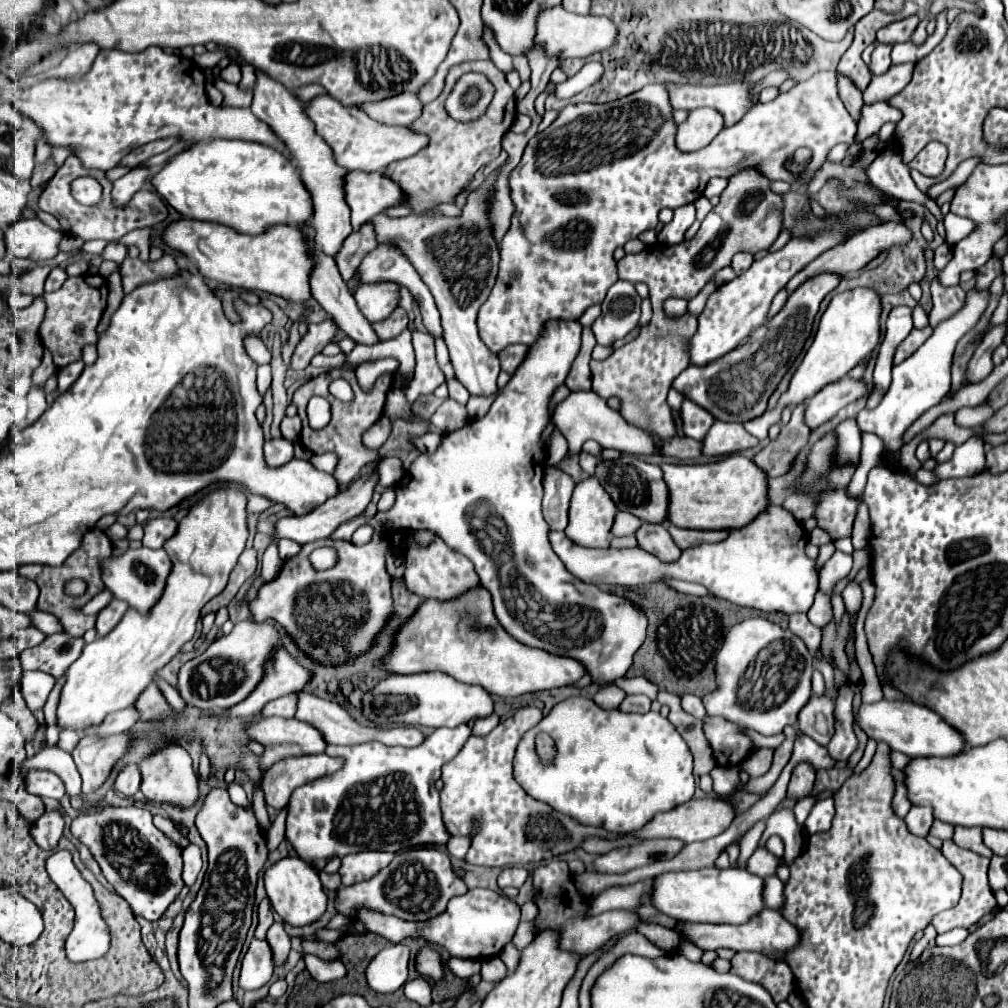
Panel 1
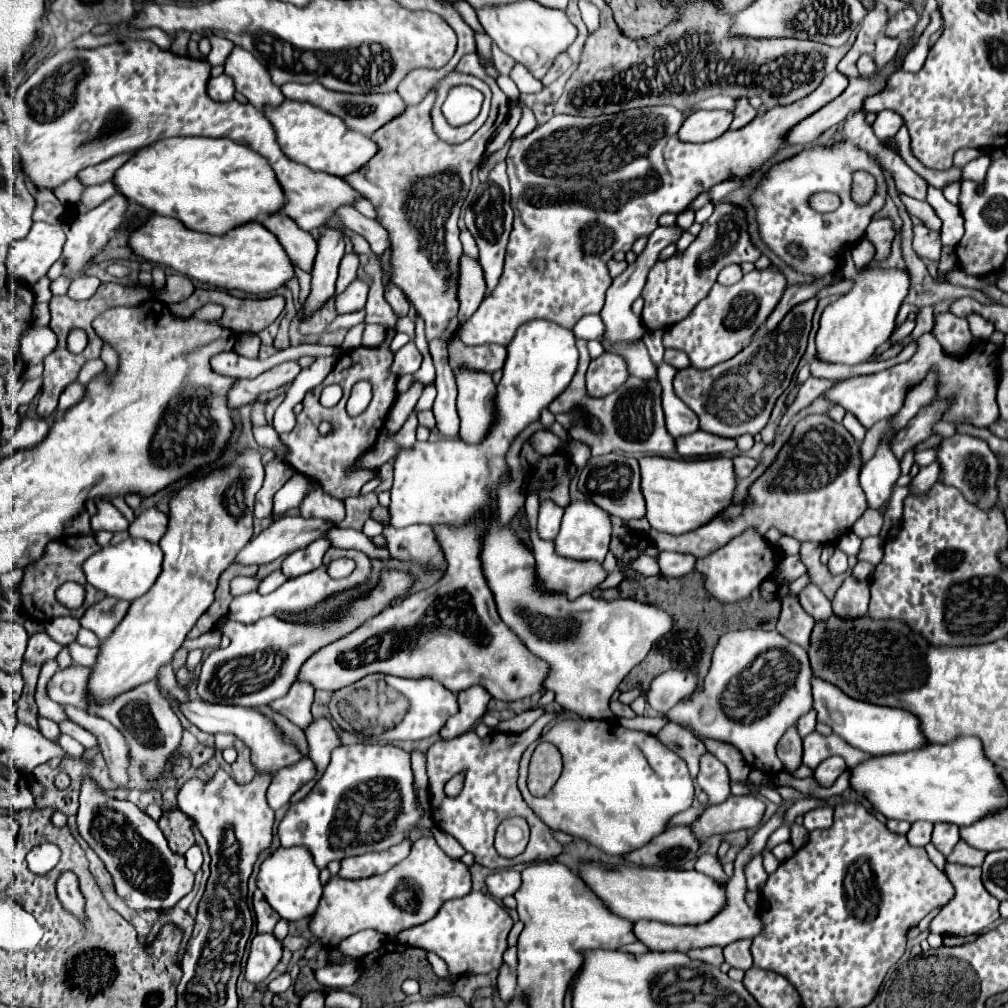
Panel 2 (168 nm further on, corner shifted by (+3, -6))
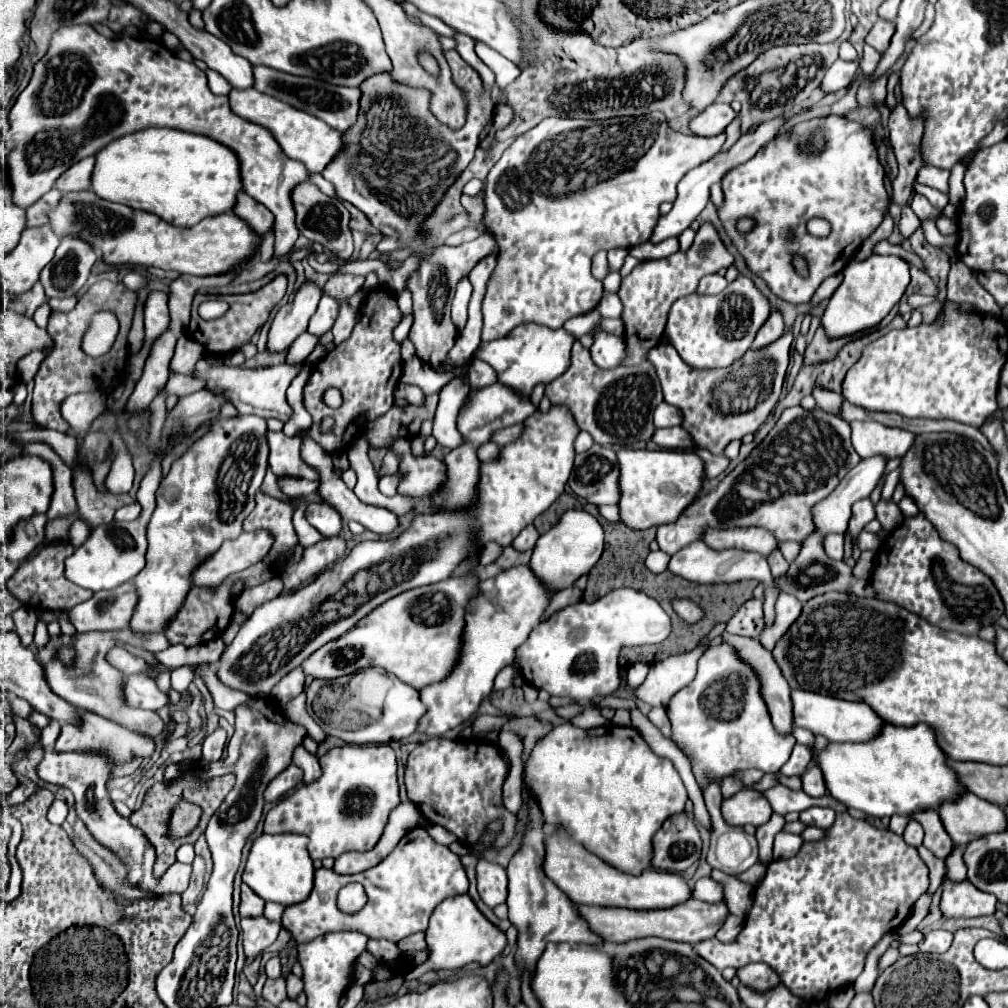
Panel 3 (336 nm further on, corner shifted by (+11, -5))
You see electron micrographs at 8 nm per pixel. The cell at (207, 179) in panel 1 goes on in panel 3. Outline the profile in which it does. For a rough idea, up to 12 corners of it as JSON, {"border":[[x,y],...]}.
{"border":[[176,129],[96,153],[90,189],[176,227],[234,211],[236,153]]}

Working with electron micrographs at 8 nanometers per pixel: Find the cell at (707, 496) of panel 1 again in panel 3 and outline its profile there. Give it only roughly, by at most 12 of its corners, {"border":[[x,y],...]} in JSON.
{"border":[[618,451],[632,529],[678,521],[700,493],[694,451]]}

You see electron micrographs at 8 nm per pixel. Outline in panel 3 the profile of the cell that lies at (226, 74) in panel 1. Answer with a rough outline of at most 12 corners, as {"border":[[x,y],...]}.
{"border":[[208,69],[208,87],[216,95],[228,95],[232,87],[220,73]]}

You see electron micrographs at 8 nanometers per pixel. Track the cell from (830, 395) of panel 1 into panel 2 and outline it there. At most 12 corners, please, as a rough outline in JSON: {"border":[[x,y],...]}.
{"border":[[928,332],[908,362],[826,392],[864,428],[894,416],[934,368],[942,420],[1000,418],[1002,346],[952,358]]}

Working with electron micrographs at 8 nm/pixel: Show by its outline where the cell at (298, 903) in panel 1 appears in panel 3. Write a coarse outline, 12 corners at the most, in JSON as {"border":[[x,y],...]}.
{"border":[[260,835],[244,883],[284,907],[308,899],[312,859],[302,835]]}

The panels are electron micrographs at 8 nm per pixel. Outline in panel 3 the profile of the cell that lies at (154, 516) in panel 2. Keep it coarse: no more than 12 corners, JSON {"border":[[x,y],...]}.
{"border":[[130,503],[116,511],[116,521],[140,517],[140,503]]}

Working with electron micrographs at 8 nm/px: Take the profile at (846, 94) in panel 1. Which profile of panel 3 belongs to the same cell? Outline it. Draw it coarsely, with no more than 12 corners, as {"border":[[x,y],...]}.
{"border":[[924,195],[912,199],[910,207],[920,219],[934,217],[936,211]]}

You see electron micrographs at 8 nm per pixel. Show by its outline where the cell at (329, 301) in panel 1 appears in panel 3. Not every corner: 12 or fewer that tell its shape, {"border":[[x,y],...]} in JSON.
{"border":[[244,191],[234,213],[260,235],[274,231],[274,215]]}

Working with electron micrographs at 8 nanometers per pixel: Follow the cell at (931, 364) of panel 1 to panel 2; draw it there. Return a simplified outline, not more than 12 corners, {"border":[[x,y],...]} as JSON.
{"border":[[884,440],[860,472],[868,508],[882,508],[900,478]]}

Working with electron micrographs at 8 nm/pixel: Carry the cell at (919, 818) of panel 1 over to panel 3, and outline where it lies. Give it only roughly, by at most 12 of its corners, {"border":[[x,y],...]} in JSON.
{"border":[[910,821],[904,831],[904,841],[912,847],[922,845],[922,825]]}

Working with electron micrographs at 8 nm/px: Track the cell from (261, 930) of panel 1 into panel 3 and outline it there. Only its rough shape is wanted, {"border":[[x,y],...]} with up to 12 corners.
{"border":[[242,883],[240,917],[260,917],[264,899]]}

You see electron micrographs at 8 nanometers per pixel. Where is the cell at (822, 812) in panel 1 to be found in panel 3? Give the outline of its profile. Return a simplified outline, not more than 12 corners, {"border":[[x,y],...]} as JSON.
{"border":[[810,807],[800,813],[804,825],[828,829],[834,809]]}

